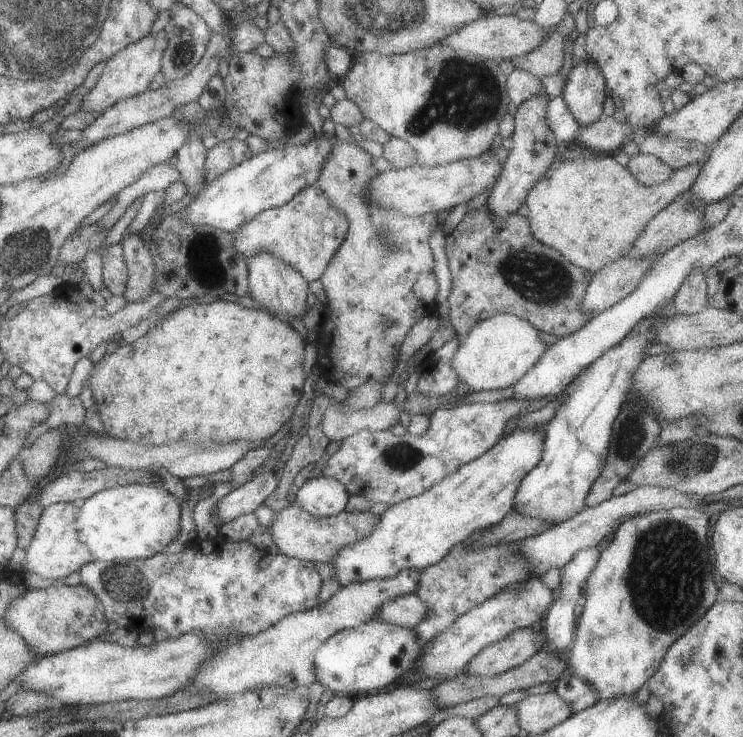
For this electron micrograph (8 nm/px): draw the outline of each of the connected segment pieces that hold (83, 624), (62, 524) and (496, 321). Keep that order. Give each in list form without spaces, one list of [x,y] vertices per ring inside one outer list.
[[[53,584],[44,589],[29,589],[10,602],[4,614],[6,626],[16,630],[21,638],[36,650],[38,656],[54,655],[84,645],[85,642],[98,640],[106,632],[109,622],[104,614],[102,602],[84,585],[65,586]]]
[[[58,502],[43,508],[36,533],[30,546],[26,548],[26,557],[23,568],[30,574],[53,582],[61,581],[72,573],[77,572],[92,561],[88,546],[78,540],[78,532],[74,528],[74,518],[78,514],[76,503]]]
[[[508,313],[482,320],[474,326],[468,334],[458,335],[458,350],[452,356],[452,368],[459,381],[467,384],[471,391],[501,390],[508,386],[514,386],[530,368],[538,364],[538,360],[547,350],[547,345],[540,337],[538,331],[530,322]]]

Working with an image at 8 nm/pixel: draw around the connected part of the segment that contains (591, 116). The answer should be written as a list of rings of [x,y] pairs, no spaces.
[[[575,62],[561,97],[580,126],[590,126],[604,113],[607,83],[594,62]]]

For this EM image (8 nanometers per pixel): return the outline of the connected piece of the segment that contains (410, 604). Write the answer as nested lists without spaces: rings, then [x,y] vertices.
[[[406,594],[384,602],[376,610],[374,619],[412,629],[420,624],[420,620],[426,620],[426,614],[426,604],[416,594]]]

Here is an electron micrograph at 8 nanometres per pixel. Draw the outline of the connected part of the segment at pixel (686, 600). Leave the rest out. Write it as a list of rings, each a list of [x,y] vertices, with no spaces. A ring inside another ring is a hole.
[[[675,507],[668,511],[656,511],[634,516],[630,520],[626,520],[626,522],[622,522],[614,532],[614,535],[612,535],[610,546],[600,554],[600,560],[598,560],[596,568],[592,570],[588,580],[586,580],[586,585],[583,589],[586,597],[584,611],[577,623],[578,626],[576,626],[574,646],[565,656],[569,674],[586,680],[586,684],[596,690],[598,700],[610,700],[610,698],[620,698],[621,696],[634,697],[645,682],[658,672],[666,650],[669,650],[670,646],[678,638],[686,634],[695,623],[698,623],[702,616],[717,602],[719,589],[716,587],[716,582],[714,582],[714,568],[709,542],[712,521],[700,509]]]

